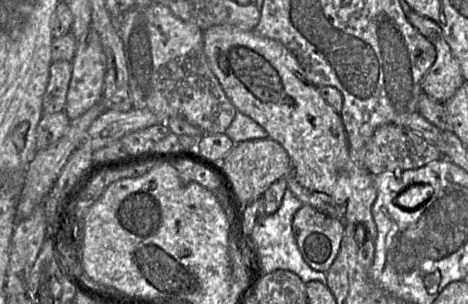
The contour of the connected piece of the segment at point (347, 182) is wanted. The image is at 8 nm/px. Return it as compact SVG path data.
M227 24L210 27L202 36L209 67L236 110L257 122L288 153L290 167L285 179L290 191L303 204L329 217L363 224L375 244L372 205L377 197L376 175L351 159L340 114L306 80L294 54L276 40Z

